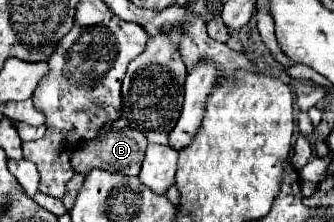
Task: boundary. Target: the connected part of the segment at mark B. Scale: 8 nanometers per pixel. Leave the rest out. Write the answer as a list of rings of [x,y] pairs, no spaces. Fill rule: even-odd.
[[[121,128],[121,130],[109,130],[107,134],[89,140],[85,146],[81,146],[73,156],[71,156],[71,166],[75,172],[87,174],[93,168],[101,168],[107,172],[115,172],[115,174],[125,174],[125,176],[137,176],[143,156],[147,150],[147,138],[143,132],[135,130],[135,128]]]

